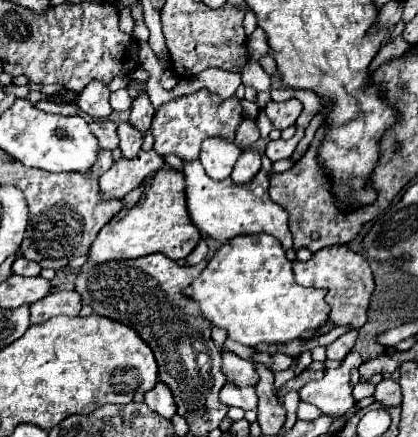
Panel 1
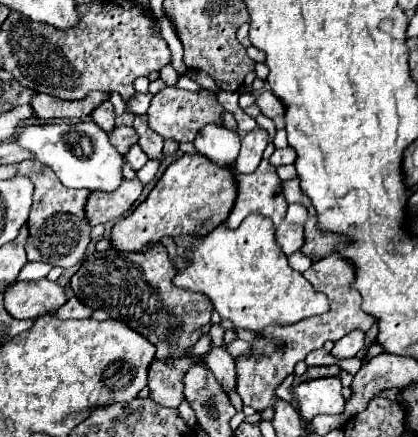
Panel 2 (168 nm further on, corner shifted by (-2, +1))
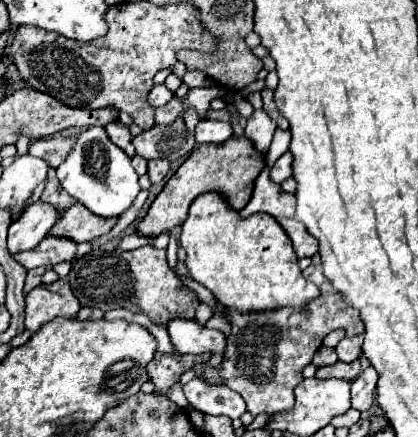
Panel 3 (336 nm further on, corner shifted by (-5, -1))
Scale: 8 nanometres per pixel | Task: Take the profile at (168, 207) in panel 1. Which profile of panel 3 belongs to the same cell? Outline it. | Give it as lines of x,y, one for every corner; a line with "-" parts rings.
232,136
228,144
204,144
196,148
190,158
176,170
176,174
166,182
164,190
156,196
144,220
136,226
136,232
146,238
156,238
164,232
174,230
176,226
182,226
188,218
190,204
206,192
220,194
228,202
228,206
238,212
248,204
260,168
264,168
264,156
256,156
256,150
252,148
252,144
248,144
244,136

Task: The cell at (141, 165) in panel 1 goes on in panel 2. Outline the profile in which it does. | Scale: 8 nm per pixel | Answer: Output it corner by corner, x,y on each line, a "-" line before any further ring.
125,180
115,192
91,192
85,202
85,216
91,226
115,222
129,214
135,200
139,198
143,184
135,180

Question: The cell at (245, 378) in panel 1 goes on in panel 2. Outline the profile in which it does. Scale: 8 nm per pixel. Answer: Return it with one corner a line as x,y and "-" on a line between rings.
333,252
329,258
323,258
315,264
311,264
311,268
305,272
305,278
313,284
313,288
317,292
323,292
329,298
331,310
325,316
305,318
305,320
289,324
289,326
273,326
273,352
257,352
259,354
257,358
249,358
249,356
235,358
237,394
241,396
245,406
259,408
259,412
273,406
277,400
277,394
275,394
277,386
293,372
293,368
299,360
305,360
305,356
309,352
321,348
327,340
337,342
351,330
367,332
375,324
375,320
371,316
361,312
361,294
357,290
353,290
353,286
351,286
353,276
355,276
353,266
347,260
343,260
337,252

